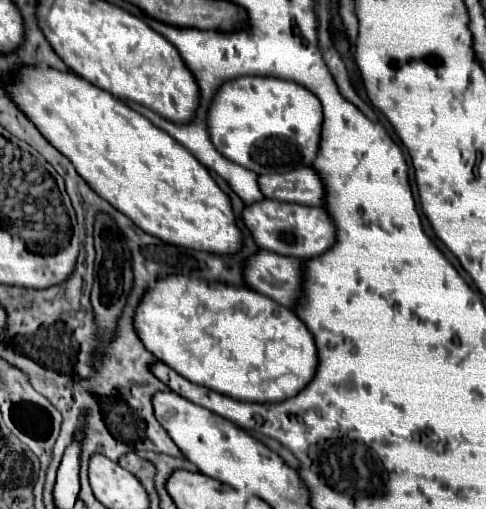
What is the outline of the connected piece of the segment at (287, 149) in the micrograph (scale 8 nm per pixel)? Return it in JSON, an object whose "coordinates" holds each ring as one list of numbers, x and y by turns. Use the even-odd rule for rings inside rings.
{"coordinates":[[240,76,216,90,206,116,214,148,256,174,290,172,312,164,320,144,322,104,304,86,276,76]]}

